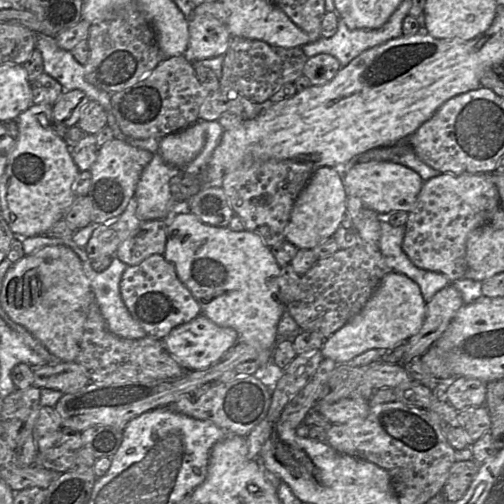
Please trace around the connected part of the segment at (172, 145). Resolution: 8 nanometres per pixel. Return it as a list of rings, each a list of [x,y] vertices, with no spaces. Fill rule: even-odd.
[[[198,120],[183,130],[163,136],[159,142],[160,155],[167,164],[184,168],[201,152],[205,138],[204,123]]]

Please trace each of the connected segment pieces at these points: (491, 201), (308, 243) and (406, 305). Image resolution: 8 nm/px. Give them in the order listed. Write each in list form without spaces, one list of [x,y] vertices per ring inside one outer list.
[[[439,173],[424,181],[415,208],[408,213],[402,248],[419,268],[440,272],[451,282],[466,272],[466,241],[474,229],[488,222],[500,206],[500,197],[486,173]]]
[[[323,166],[316,168],[293,205],[285,239],[297,249],[313,249],[327,238],[333,236],[341,225],[347,210],[348,193],[339,169]]]
[[[391,271],[381,279],[363,309],[324,340],[321,353],[339,365],[371,349],[389,351],[420,331],[426,306],[419,285],[406,275]]]

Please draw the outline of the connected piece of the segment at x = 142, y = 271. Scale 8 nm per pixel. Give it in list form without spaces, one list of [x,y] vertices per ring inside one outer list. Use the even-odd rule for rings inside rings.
[[[153,254],[137,265],[128,266],[122,275],[120,293],[132,318],[146,335],[157,339],[163,339],[173,328],[201,314],[199,303],[163,254]]]

